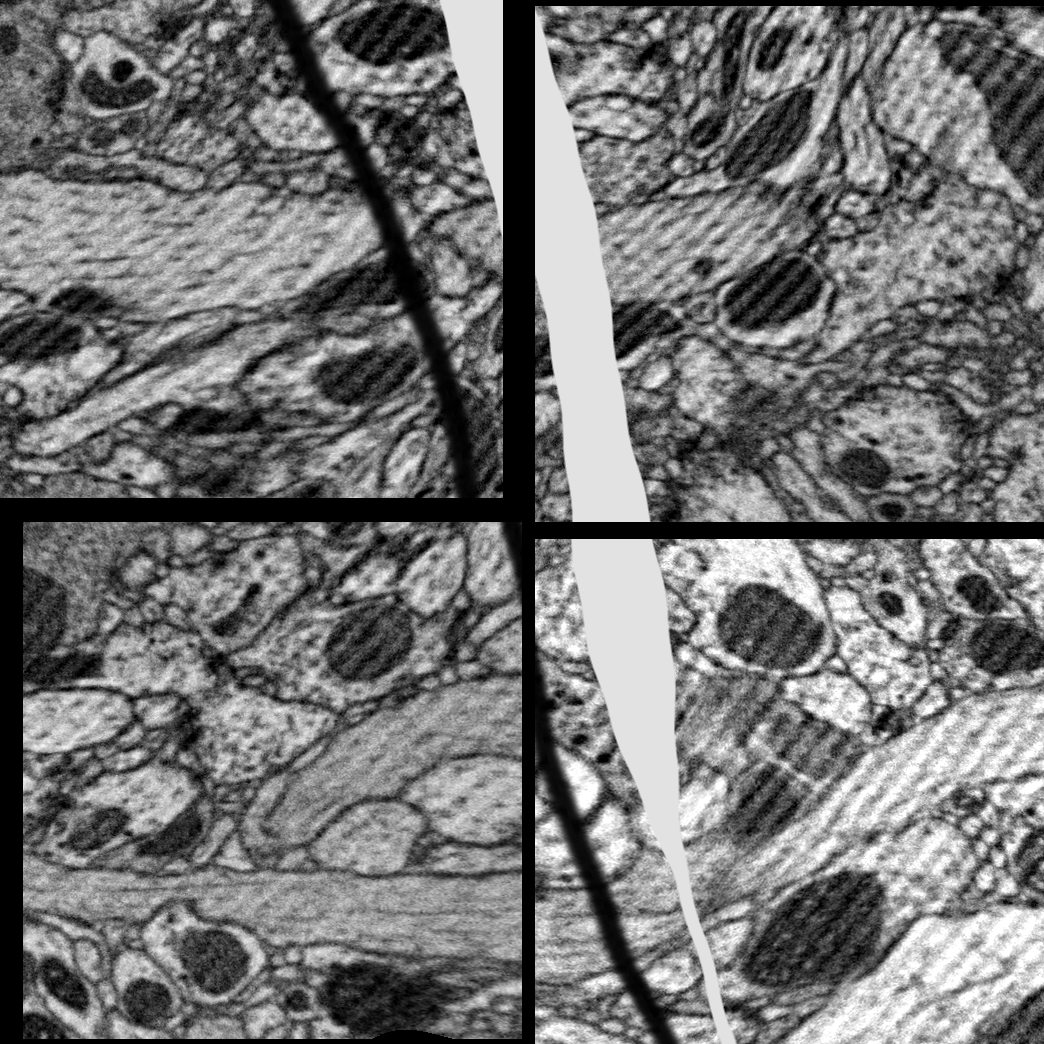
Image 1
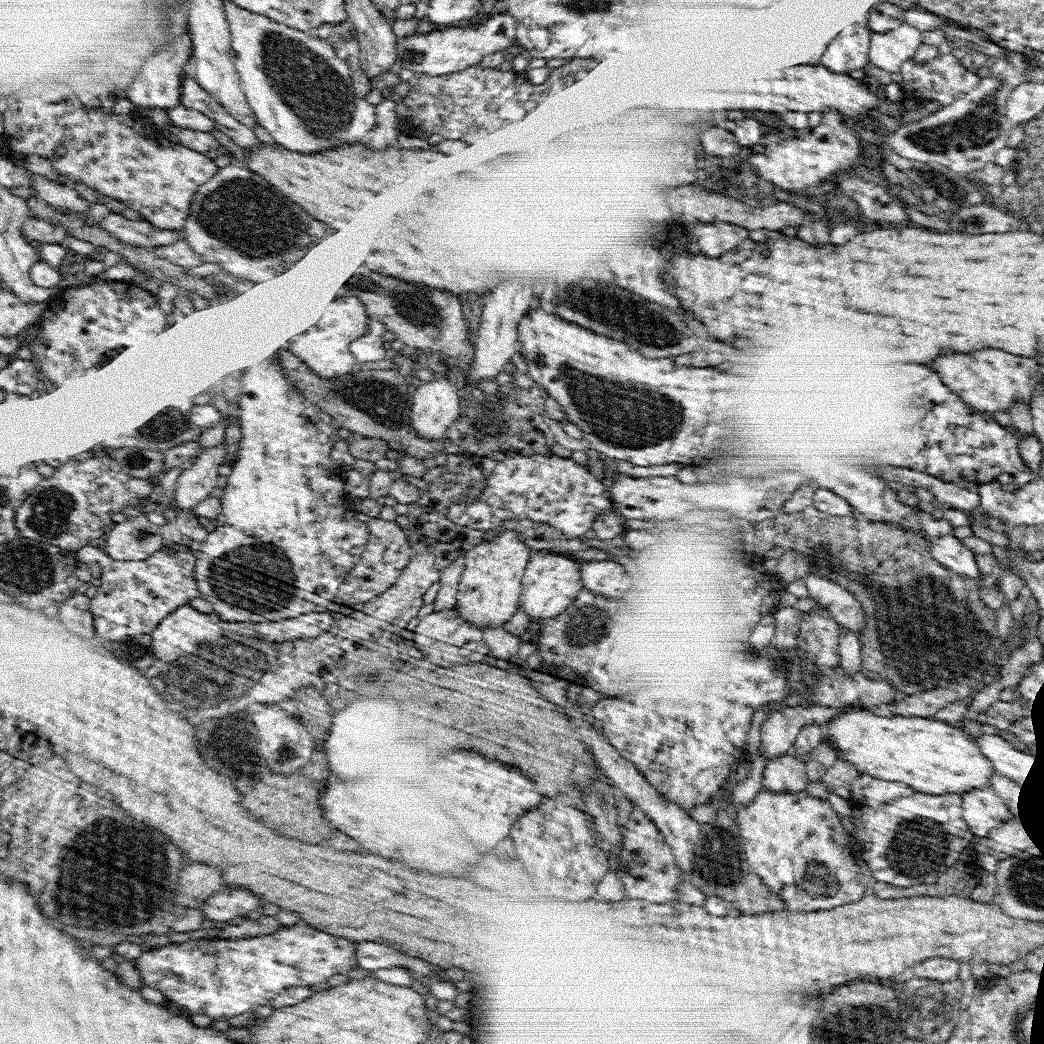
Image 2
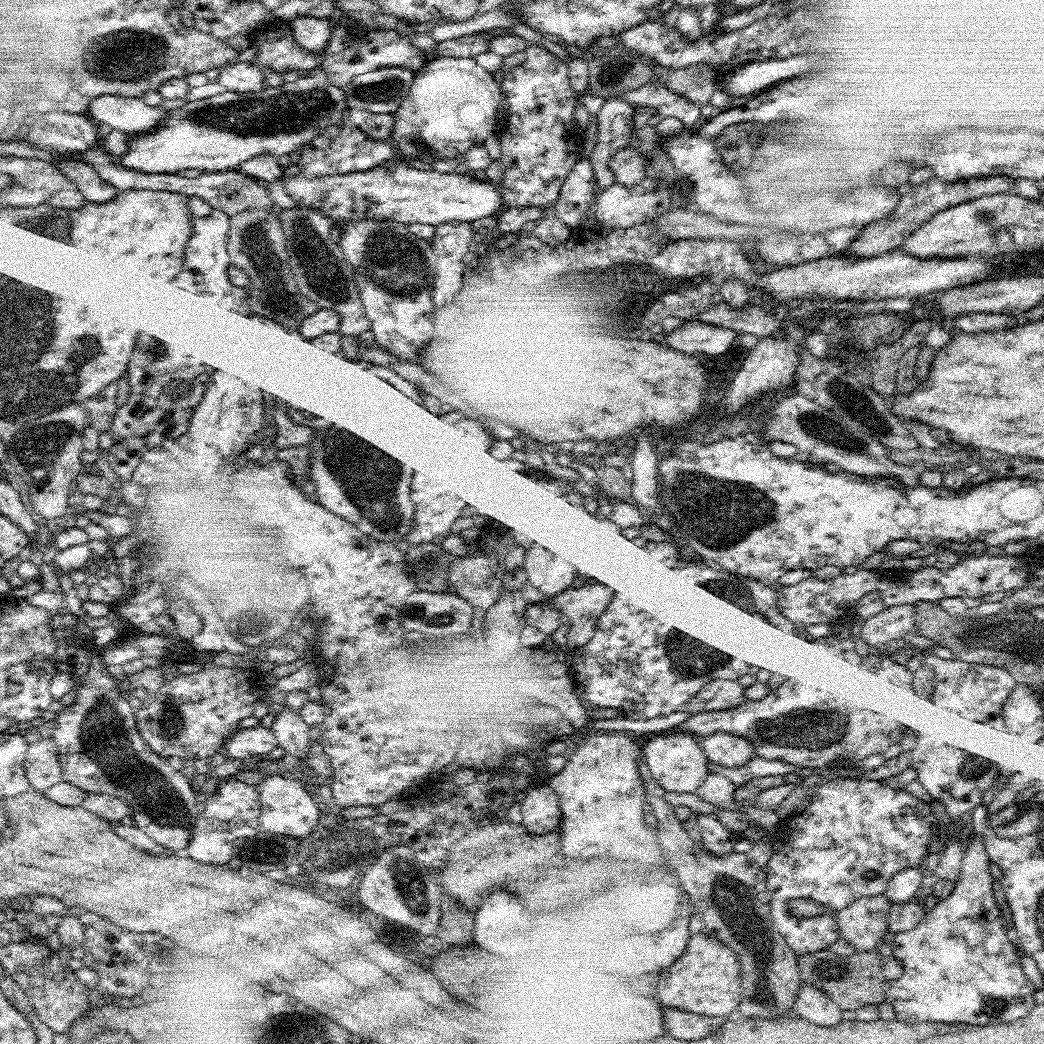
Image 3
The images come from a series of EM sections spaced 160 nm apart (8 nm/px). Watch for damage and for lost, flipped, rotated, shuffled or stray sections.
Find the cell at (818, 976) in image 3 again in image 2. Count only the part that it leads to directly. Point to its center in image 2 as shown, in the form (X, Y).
(719, 864)

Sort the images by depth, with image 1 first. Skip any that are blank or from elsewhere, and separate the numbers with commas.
1, 2, 3

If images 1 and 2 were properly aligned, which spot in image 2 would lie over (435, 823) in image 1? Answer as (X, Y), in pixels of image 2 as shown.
(502, 825)

